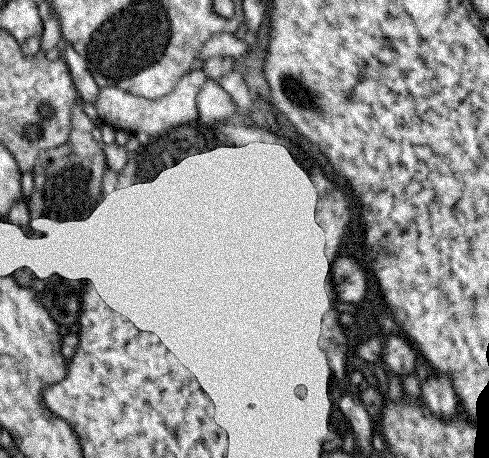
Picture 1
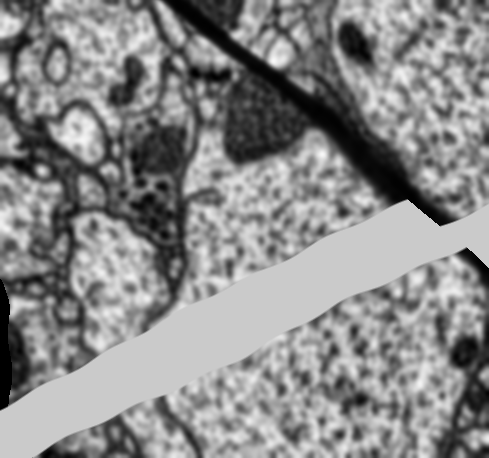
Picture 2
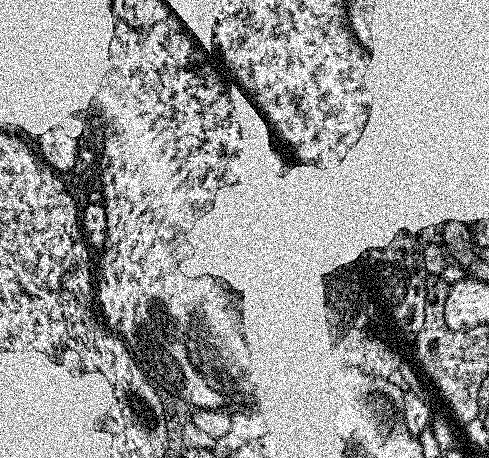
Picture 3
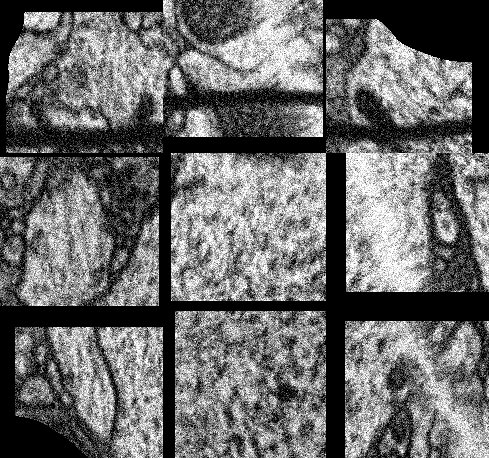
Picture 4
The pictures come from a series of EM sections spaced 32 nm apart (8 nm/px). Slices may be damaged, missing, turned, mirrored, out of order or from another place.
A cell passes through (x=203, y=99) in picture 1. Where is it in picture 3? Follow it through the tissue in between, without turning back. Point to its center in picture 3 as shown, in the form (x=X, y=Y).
(x=215, y=423)

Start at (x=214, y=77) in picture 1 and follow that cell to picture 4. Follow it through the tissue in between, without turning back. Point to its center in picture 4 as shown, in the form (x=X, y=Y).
(x=315, y=18)

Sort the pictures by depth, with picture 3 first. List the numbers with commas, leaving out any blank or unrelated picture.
3, 4, 2, 1

